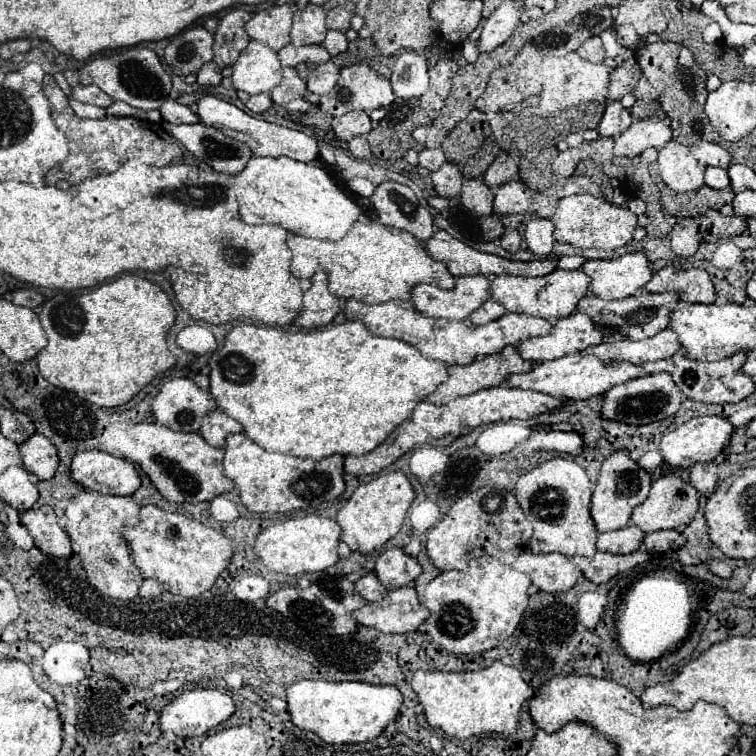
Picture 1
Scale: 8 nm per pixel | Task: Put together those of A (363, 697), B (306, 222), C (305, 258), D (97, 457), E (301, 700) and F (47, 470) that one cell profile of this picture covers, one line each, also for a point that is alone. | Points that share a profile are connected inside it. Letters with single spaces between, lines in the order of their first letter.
A E
B
C
D
F

